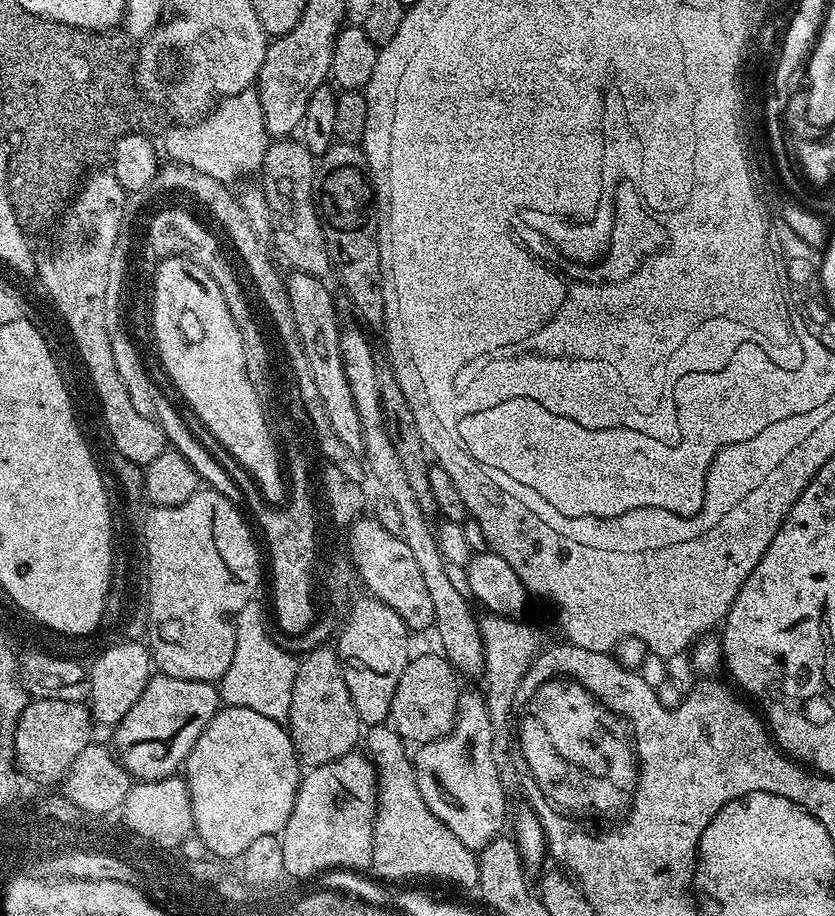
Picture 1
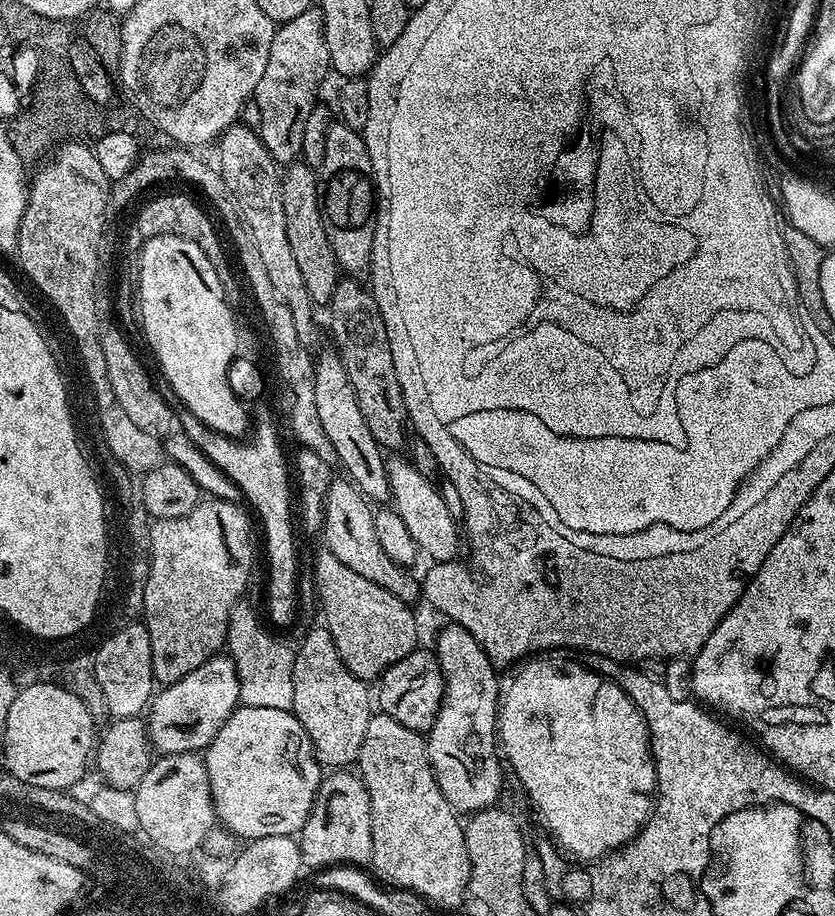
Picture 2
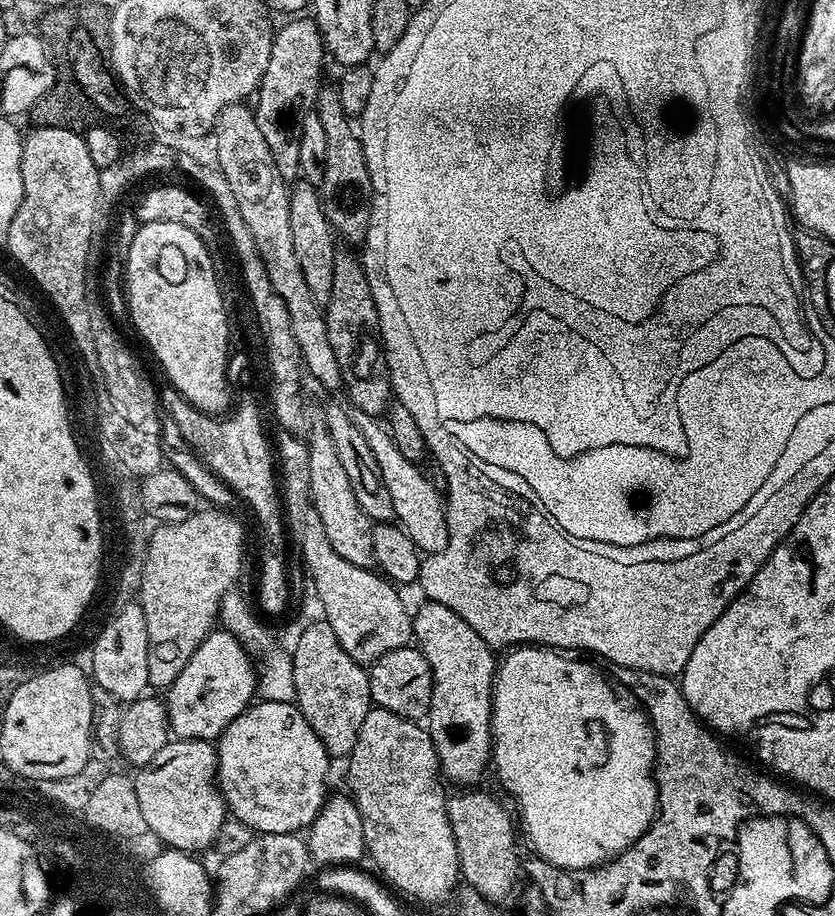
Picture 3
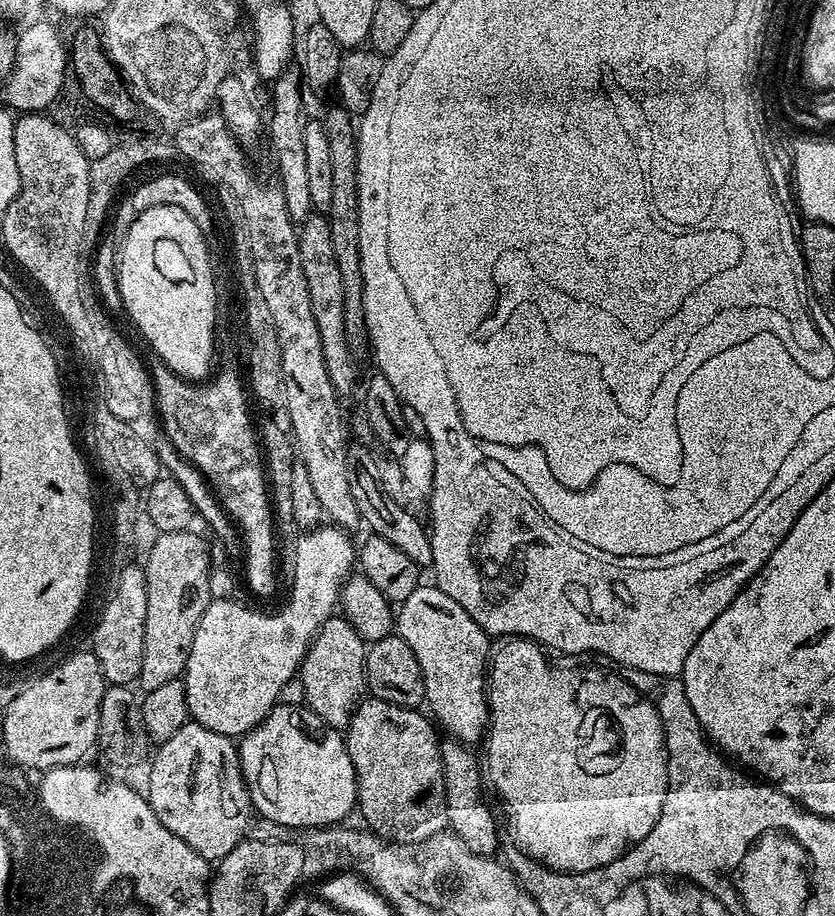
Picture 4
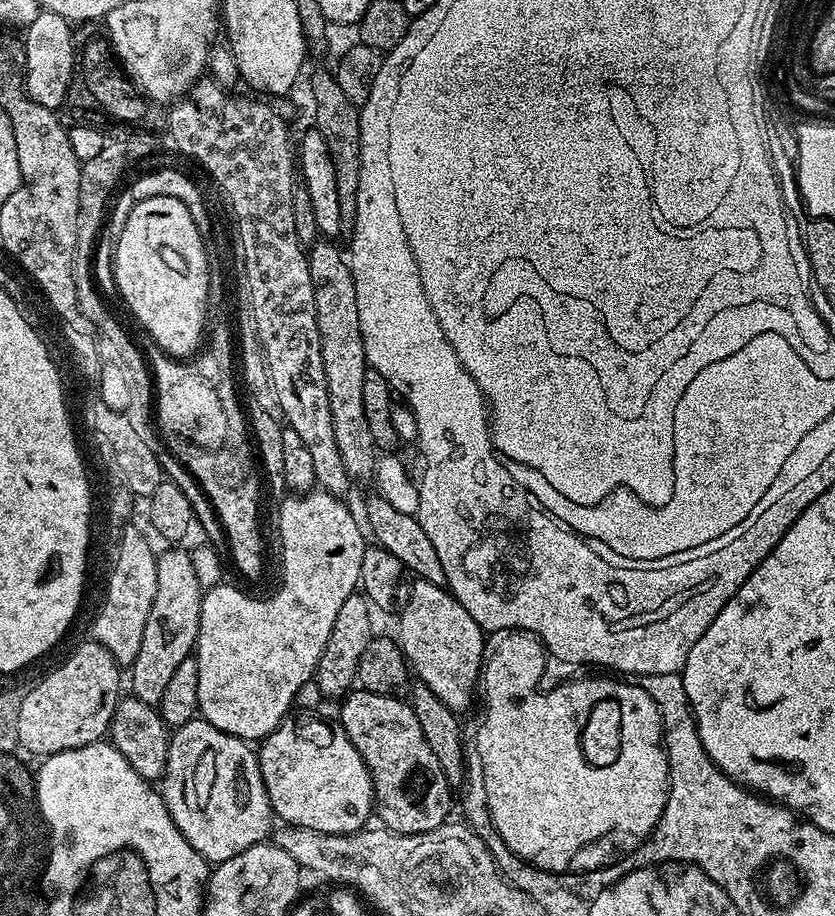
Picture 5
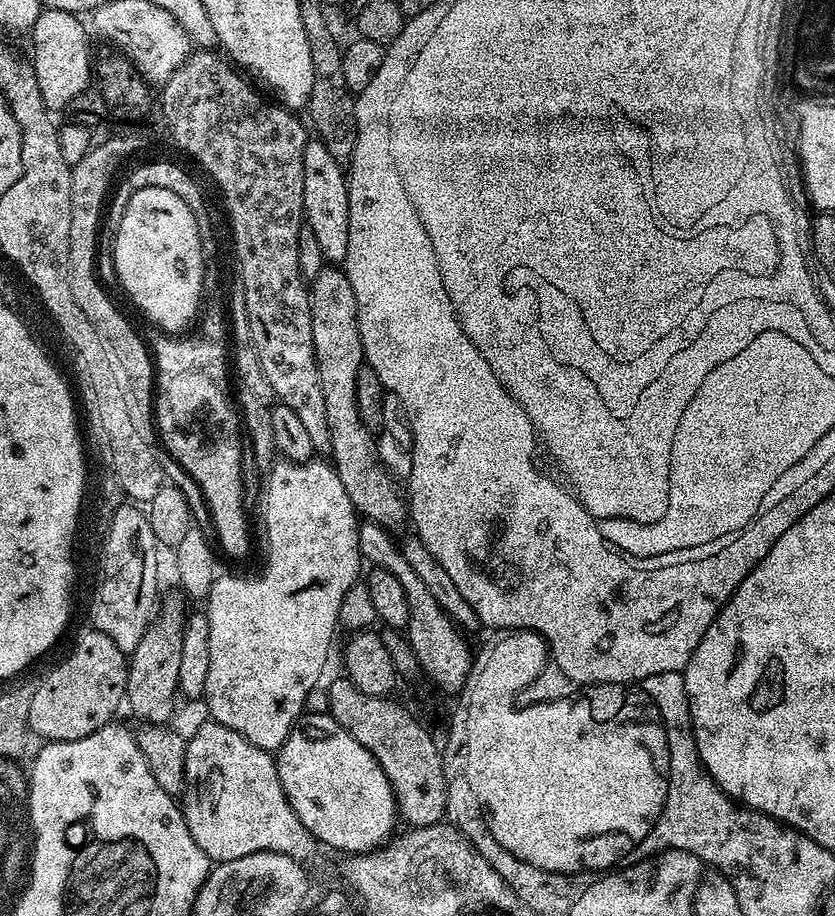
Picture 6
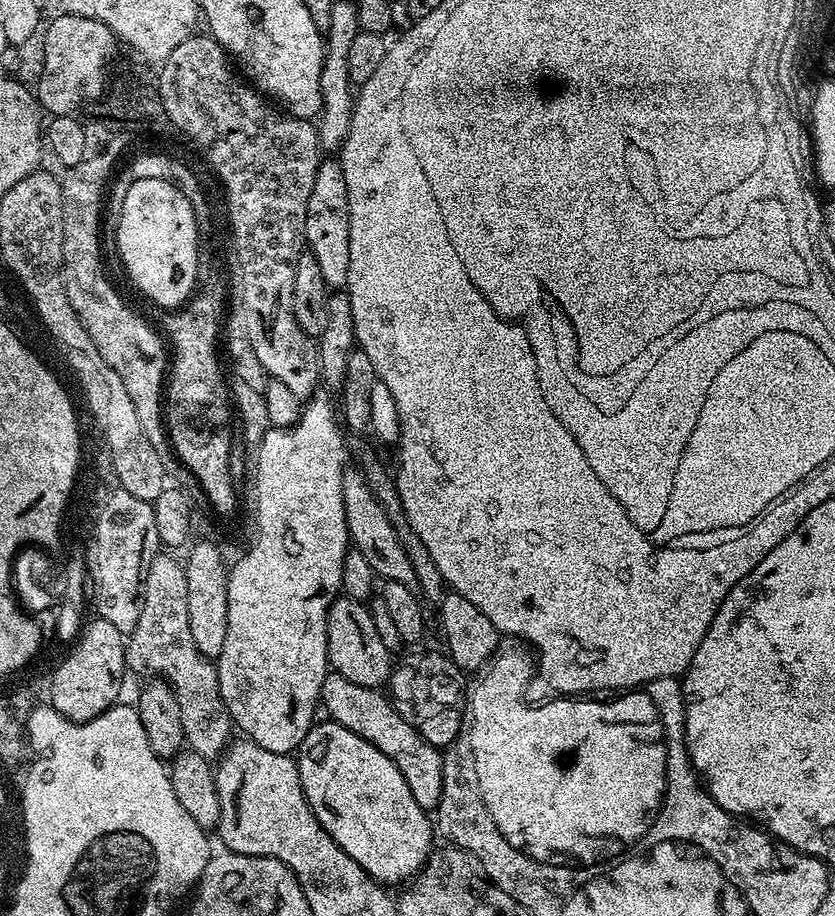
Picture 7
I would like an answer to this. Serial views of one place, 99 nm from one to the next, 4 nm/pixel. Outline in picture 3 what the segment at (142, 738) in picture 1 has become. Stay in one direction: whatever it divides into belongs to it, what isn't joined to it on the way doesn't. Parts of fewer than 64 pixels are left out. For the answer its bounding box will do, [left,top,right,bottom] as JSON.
[166,630,257,741]

